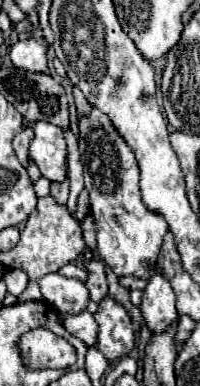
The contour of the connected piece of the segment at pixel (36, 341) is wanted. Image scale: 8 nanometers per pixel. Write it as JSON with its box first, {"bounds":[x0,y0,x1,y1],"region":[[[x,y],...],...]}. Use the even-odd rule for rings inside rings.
{"bounds":[17,328,75,370],"region":[[[47,328],[29,330],[17,342],[23,364],[29,370],[51,368],[51,364],[73,364],[75,348]]]}

